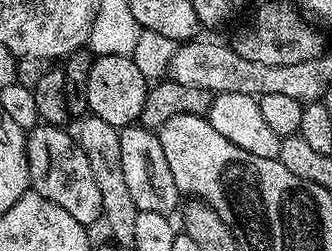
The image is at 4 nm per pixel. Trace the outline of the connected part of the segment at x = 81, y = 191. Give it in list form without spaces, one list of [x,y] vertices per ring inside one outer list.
[[[40,123],[27,132],[24,148],[31,190],[46,197],[46,201],[54,201],[54,205],[62,205],[62,209],[66,209],[74,221],[85,225],[99,224],[104,214],[102,192],[94,181],[90,161],[86,153],[82,153],[75,134],[71,130],[64,130],[68,129],[51,123]]]

